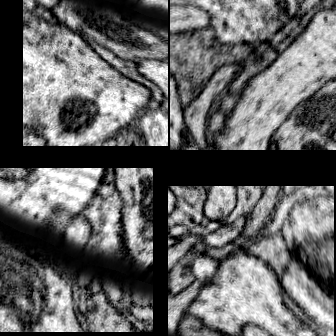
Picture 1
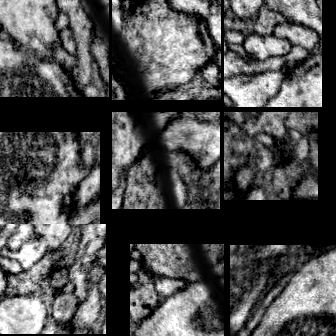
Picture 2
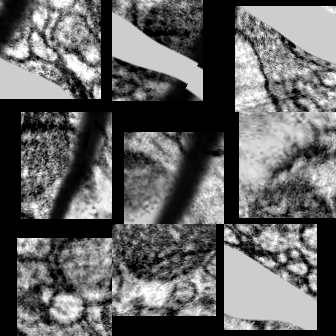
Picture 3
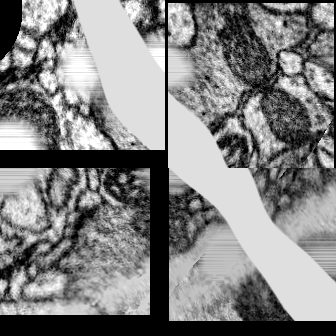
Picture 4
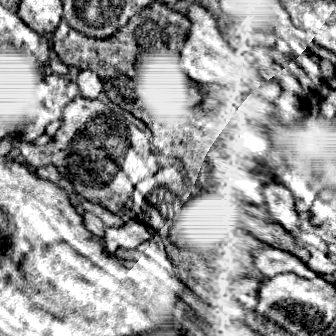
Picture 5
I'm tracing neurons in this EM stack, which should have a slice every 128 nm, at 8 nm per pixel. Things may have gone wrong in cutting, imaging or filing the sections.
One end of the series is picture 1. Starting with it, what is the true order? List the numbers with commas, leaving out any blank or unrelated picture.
1, 2, 3, 4, 5

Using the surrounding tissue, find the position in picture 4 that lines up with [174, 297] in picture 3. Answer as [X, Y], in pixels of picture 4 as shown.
[3, 220]

